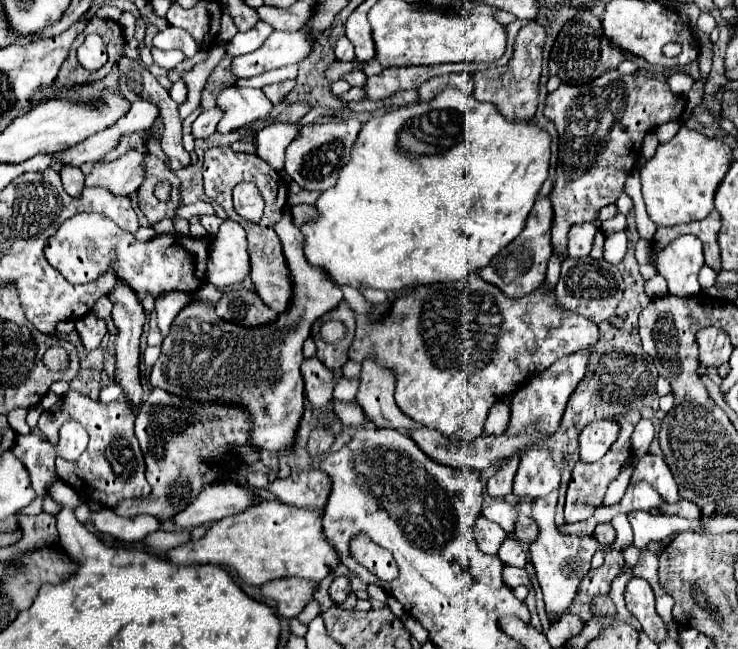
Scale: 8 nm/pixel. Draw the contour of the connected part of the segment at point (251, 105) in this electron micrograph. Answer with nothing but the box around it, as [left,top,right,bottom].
[216,88,272,134]

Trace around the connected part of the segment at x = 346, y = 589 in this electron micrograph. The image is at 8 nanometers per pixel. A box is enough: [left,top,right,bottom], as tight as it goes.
[328,578,350,604]

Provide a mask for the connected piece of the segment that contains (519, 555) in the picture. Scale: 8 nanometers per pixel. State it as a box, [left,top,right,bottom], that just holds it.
[498,536,526,568]

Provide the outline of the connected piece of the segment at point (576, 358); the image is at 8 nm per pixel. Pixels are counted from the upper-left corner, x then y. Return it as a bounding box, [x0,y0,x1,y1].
[408,350,590,470]

